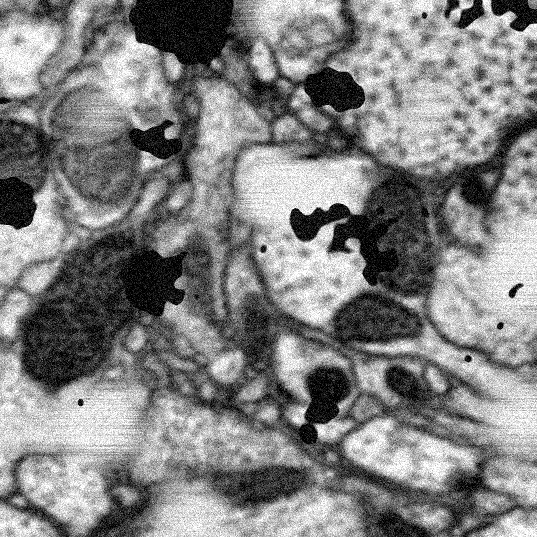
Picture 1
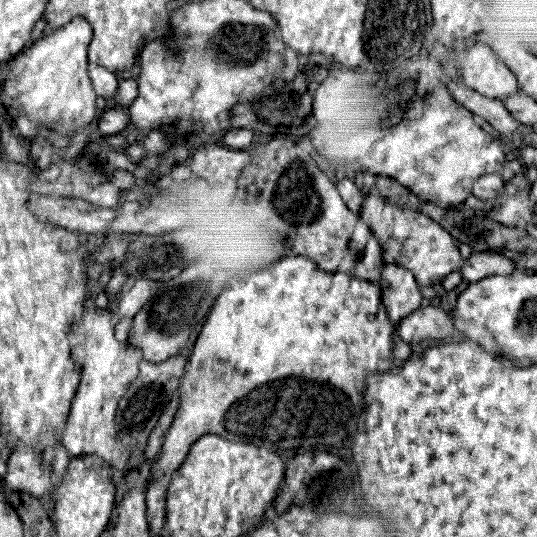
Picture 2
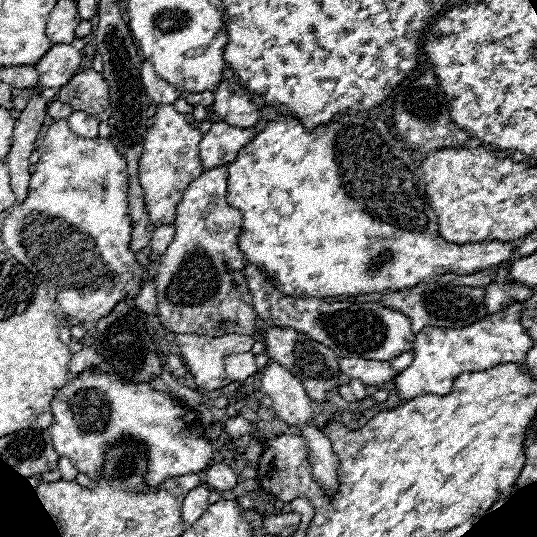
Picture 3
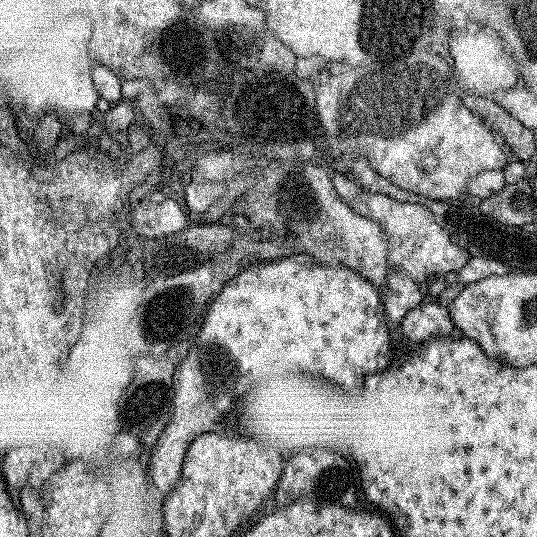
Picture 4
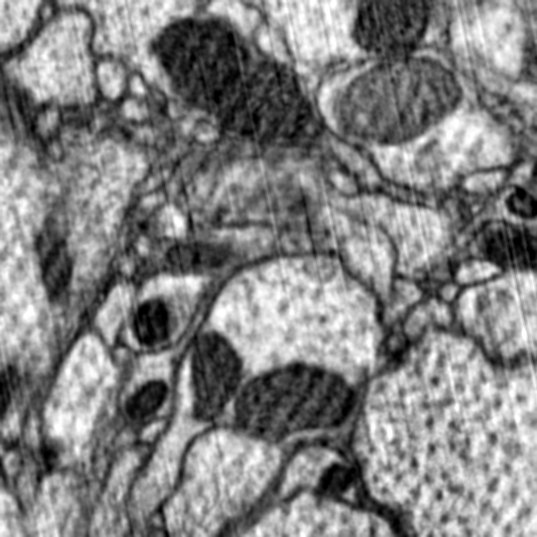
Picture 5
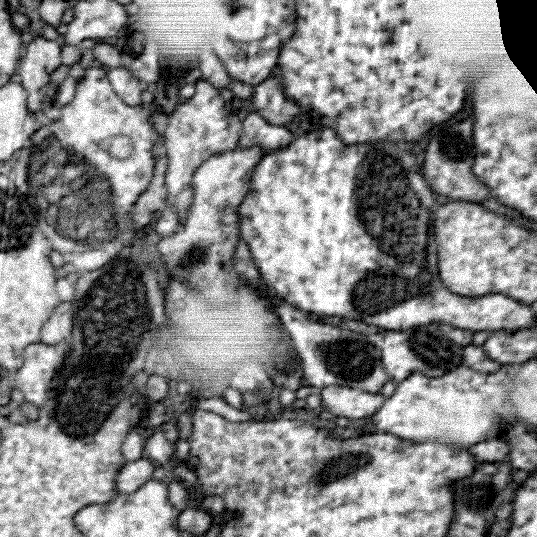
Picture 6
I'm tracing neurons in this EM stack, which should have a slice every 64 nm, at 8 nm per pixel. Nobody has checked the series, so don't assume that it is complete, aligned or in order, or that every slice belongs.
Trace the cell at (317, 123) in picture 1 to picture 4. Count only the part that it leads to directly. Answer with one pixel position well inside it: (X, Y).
(423, 324)

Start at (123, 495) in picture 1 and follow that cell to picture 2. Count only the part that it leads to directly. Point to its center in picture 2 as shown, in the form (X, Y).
(43, 152)

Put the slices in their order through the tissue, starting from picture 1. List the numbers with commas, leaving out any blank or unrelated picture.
1, 5, 6, 4, 3, 2

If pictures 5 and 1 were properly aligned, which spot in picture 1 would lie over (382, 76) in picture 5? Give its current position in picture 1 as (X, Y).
(71, 163)

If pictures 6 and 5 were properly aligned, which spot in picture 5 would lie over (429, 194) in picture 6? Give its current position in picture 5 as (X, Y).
(295, 443)

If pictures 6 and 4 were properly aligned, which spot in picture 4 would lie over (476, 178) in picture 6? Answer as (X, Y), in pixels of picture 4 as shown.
(297, 493)

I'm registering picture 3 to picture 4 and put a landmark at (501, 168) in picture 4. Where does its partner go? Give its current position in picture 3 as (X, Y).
(62, 122)

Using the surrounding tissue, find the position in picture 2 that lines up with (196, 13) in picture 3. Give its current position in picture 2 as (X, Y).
(524, 339)

